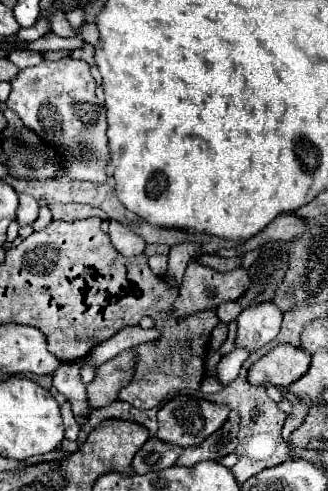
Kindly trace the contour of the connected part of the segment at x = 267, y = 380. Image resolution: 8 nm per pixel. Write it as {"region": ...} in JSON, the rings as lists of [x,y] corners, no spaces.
{"region":[[[278,345],[268,355],[260,357],[248,371],[250,385],[288,387],[300,379],[310,367],[310,353],[292,345]]]}

